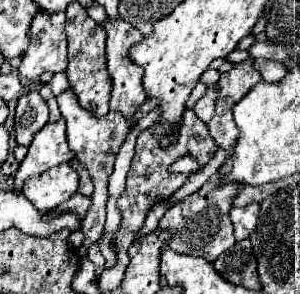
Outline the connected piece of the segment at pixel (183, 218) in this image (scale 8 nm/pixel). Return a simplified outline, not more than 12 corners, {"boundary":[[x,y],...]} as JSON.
{"boundary":[[216,182],[174,204],[158,228],[170,250],[214,262],[234,246],[240,184]]}

